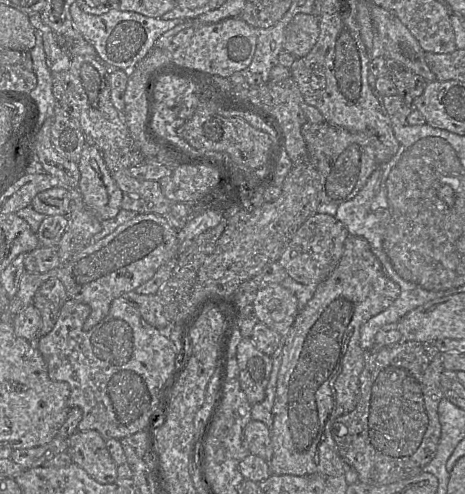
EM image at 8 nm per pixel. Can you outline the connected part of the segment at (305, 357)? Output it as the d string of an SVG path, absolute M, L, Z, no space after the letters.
M348 235L337 266L317 285L314 295L299 311L283 339L281 366L272 409L273 455L269 461L272 474L341 476L348 472L348 465L339 455L333 439L333 422L339 416L353 411L360 398L359 377L367 358L367 352L360 345L361 326L388 308L399 294L399 285L385 274L369 242L363 237Z

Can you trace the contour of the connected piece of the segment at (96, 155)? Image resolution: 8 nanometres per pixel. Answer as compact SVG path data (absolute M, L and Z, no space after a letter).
M85 144L78 161L78 189L85 206L100 220L112 219L121 210L122 191L111 176L102 152Z

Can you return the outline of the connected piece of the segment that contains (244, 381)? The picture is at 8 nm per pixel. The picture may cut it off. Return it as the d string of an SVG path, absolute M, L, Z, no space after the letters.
M244 338L237 346L239 381L251 405L262 402L270 378L273 359L257 349L251 338Z

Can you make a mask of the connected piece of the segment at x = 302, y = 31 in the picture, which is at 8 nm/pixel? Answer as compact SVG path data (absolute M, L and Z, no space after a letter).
M298 13L285 29L283 49L300 58L306 56L319 37L319 19L311 14Z

